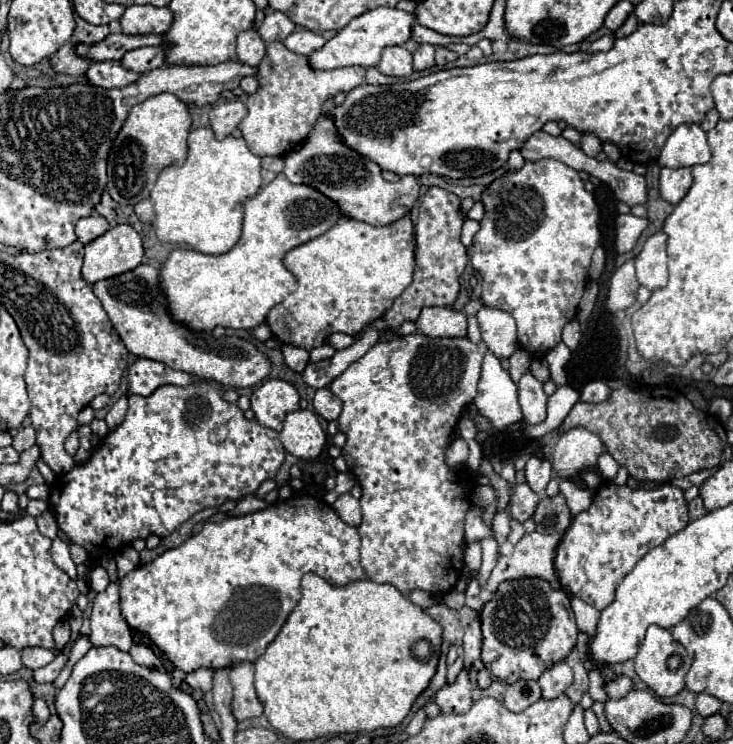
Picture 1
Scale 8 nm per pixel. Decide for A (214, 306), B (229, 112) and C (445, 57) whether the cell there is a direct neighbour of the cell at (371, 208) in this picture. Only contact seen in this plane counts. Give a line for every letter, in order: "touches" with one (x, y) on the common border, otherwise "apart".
A: touches (317, 189)
B: apart
C: apart

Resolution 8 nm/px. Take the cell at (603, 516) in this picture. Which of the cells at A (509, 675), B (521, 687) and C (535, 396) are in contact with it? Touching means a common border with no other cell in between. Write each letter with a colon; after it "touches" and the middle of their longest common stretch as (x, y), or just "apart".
A: touches (565, 591)
B: apart
C: apart

